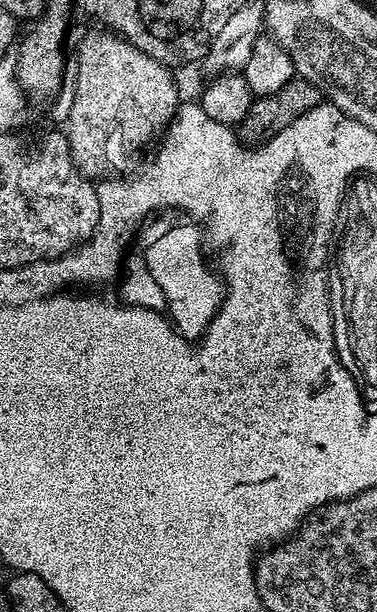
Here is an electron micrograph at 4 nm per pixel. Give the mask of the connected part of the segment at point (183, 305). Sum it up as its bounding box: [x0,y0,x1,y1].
[149,223,218,336]

